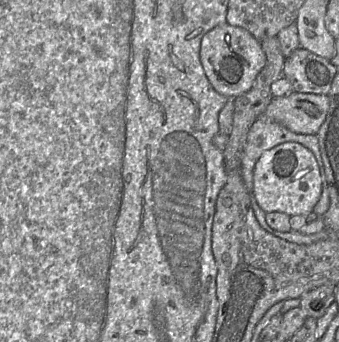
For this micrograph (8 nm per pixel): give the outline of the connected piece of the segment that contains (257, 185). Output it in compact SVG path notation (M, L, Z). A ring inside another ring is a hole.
M286 142L265 151L254 170L254 195L266 212L283 212L289 216L308 215L322 193L319 167L314 154L297 142Z

